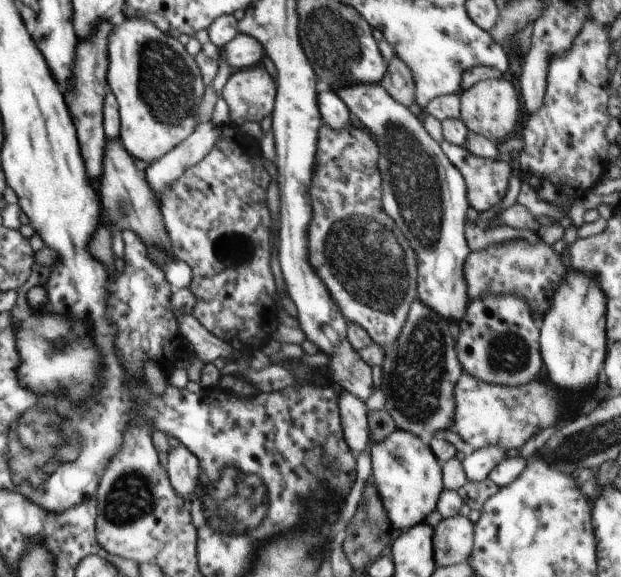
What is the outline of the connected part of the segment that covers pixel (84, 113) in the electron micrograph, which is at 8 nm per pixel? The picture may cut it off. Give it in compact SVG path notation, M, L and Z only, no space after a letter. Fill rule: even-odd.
M107 22L107 24L105 24L105 26L103 26L103 24L101 24L101 28L99 28L99 30L97 30L97 34L95 34L95 36L93 36L93 38L89 38L89 40L83 40L83 42L81 42L81 46L77 46L77 68L79 68L79 70L77 70L77 92L75 92L75 98L73 98L73 112L77 112L77 114L79 114L79 116L81 116L81 120L83 120L83 130L85 130L85 134L81 134L81 142L85 142L85 158L89 158L89 174L93 174L93 178L97 178L97 176L99 176L99 174L101 174L101 162L103 162L103 156L105 156L105 144L107 144L107 140L105 140L105 134L103 134L103 100L105 100L105 94L107 94L107 91L108 91L108 66L109 66L109 61L110 61L110 59L107 58L107 54L108 54L107 36L109 36L109 41L110 41L110 35L114 32L114 28L115 28L115 26L113 24L111 24L111 22Z

